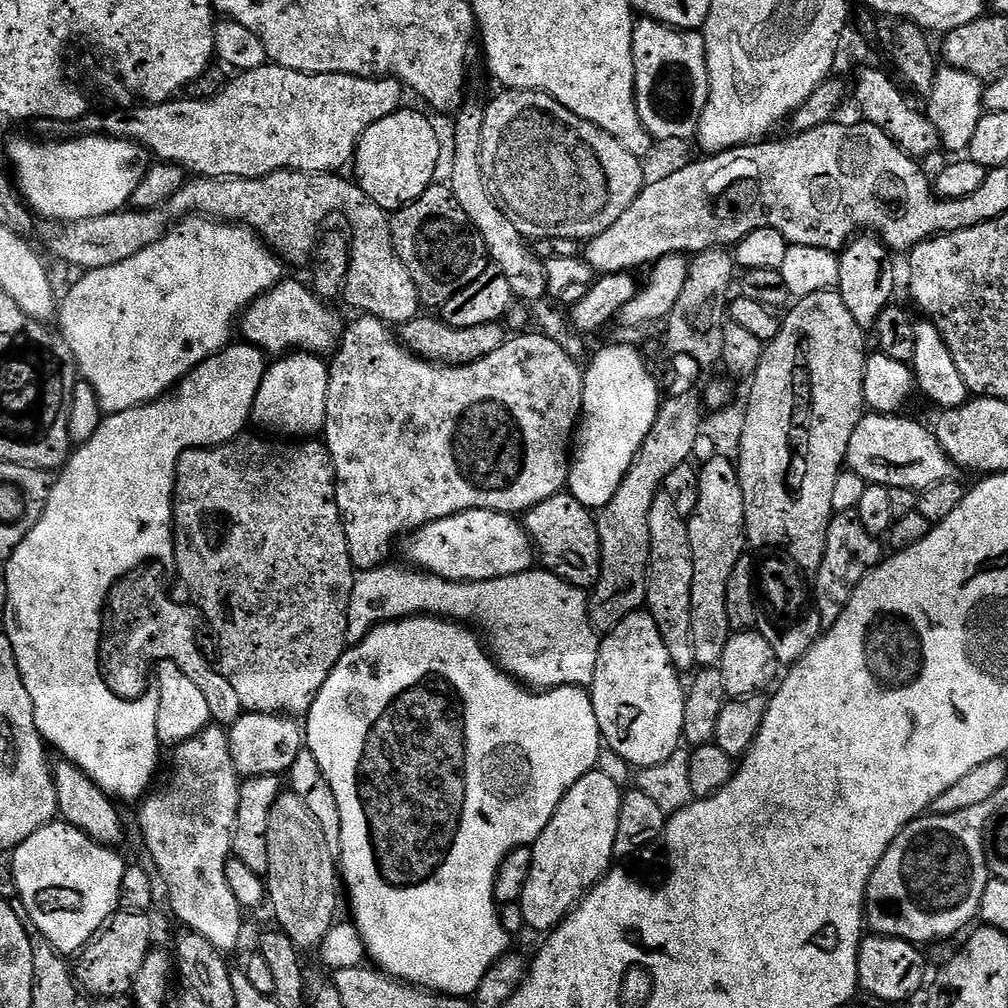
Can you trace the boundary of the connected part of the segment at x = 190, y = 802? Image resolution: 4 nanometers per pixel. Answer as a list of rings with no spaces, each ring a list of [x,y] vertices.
[[[210,726],[206,730],[202,730],[194,738],[190,738],[186,742],[179,744],[171,753],[172,769],[168,772],[168,777],[164,781],[161,779],[143,797],[140,808],[140,836],[144,839],[144,848],[148,851],[148,856],[152,859],[152,864],[157,868],[159,879],[164,881],[164,885],[168,887],[167,903],[172,904],[172,912],[181,920],[183,927],[189,932],[197,932],[202,934],[202,938],[206,938],[206,942],[210,942],[220,952],[231,954],[240,944],[240,931],[244,928],[244,920],[241,906],[234,893],[230,890],[230,885],[226,880],[226,864],[229,857],[232,856],[232,831],[236,825],[236,815],[238,814],[238,794],[240,793],[240,782],[242,777],[234,770],[234,762],[230,758],[230,742],[228,741],[228,733],[223,727]]]

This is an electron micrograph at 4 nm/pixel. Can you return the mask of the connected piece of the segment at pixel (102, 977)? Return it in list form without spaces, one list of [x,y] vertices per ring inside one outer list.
[[[118,910],[101,928],[93,931],[92,937],[75,957],[75,960],[77,959],[76,964],[74,960],[74,963],[71,965],[72,975],[76,983],[89,996],[97,1000],[114,1000],[127,997],[131,993],[134,982],[138,978],[138,970],[142,970],[142,962],[146,960],[148,953],[153,951],[154,948],[154,944],[152,944],[152,920],[150,916],[143,911]]]

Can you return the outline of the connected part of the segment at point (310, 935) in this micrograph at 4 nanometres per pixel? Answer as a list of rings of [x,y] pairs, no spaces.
[[[291,790],[281,791],[270,810],[268,849],[275,862],[268,867],[266,900],[268,904],[272,903],[272,912],[280,923],[277,924],[279,931],[288,935],[297,949],[319,949],[322,938],[337,919],[338,864],[322,826],[318,826],[314,814],[306,810]]]

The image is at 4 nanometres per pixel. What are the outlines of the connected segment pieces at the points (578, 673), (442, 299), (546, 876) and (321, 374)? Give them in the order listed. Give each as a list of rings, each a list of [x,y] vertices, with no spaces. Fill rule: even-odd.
[[[381,566],[356,572],[354,590],[348,607],[349,645],[355,646],[361,640],[369,639],[376,631],[376,627],[390,620],[438,616],[453,622],[480,624],[479,631],[486,637],[487,647],[496,663],[512,679],[519,680],[521,684],[533,690],[547,690],[562,686],[587,689],[594,682],[601,637],[588,617],[588,596],[585,589],[576,588],[562,577],[555,576],[547,570],[533,570],[482,582],[462,582],[461,580],[447,580],[441,576],[435,576],[433,572],[417,570],[412,566],[388,567]]]
[[[433,182],[424,191],[422,198],[399,208],[391,217],[392,241],[396,247],[398,258],[410,270],[410,278],[414,278],[414,286],[418,286],[418,294],[425,305],[432,310],[443,309],[444,304],[458,290],[470,286],[482,270],[489,266],[486,242],[482,242],[482,234],[466,218],[464,211],[458,206],[458,198],[454,198],[451,187],[447,183]]]
[[[599,770],[587,772],[582,778],[578,778],[578,782],[574,782],[574,786],[570,786],[570,790],[566,790],[562,802],[558,802],[558,810],[554,810],[550,822],[546,822],[546,830],[542,830],[542,834],[538,834],[538,838],[530,846],[530,878],[526,878],[526,887],[518,901],[522,918],[529,929],[533,928],[534,931],[540,932],[539,934],[547,934],[557,928],[583,900],[585,894],[603,876],[608,875],[613,867],[612,855],[618,851],[616,839],[621,799],[621,785],[606,778],[606,774]]]
[[[295,351],[273,361],[263,376],[252,407],[254,424],[292,434],[294,438],[312,436],[324,426],[326,390],[329,389],[329,365],[317,353]]]

